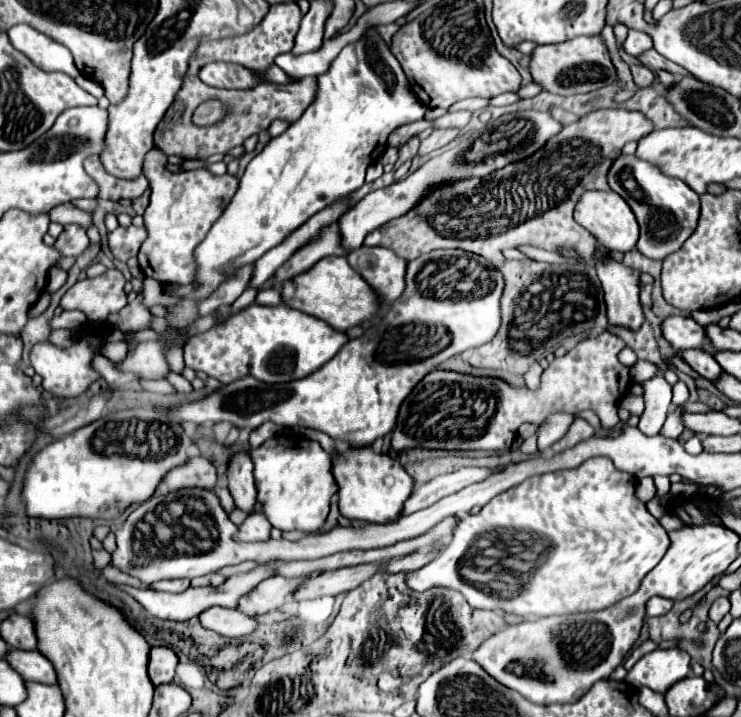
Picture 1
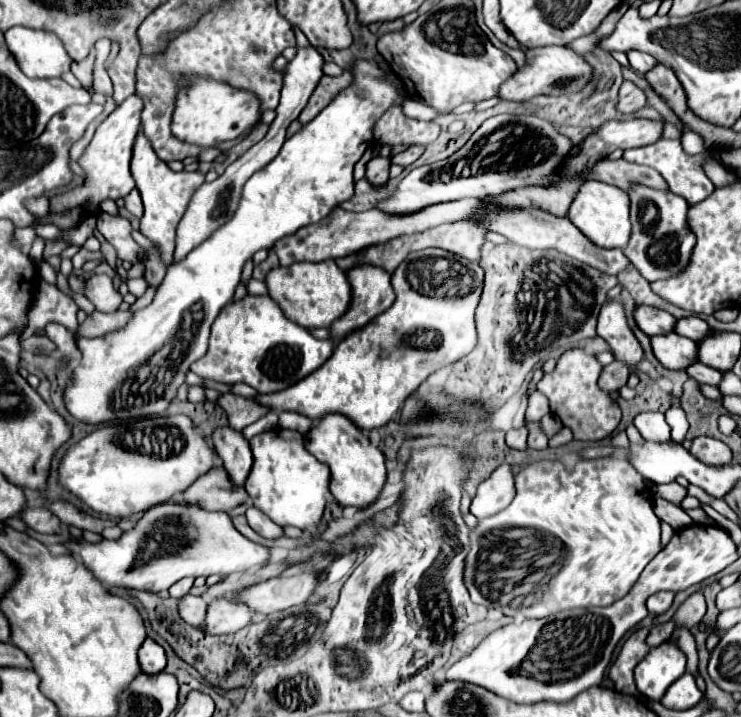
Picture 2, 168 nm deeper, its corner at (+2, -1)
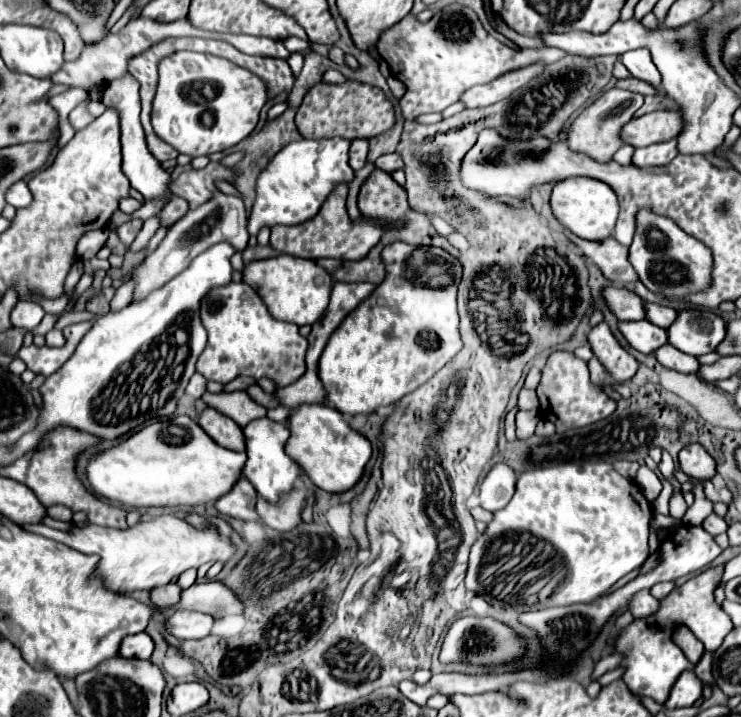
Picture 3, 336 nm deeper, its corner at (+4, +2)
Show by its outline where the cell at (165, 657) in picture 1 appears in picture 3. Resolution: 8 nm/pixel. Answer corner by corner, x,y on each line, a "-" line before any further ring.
141,632
141,634
133,634
133,636
125,636
121,640
121,656
123,658
151,658
153,652
153,640

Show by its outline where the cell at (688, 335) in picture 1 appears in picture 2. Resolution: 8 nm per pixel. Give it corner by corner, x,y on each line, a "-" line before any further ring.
637,305
637,309
635,309
633,315
635,315
637,325
649,337
663,335
663,333
673,333
675,331
675,321
677,319
671,313
667,313
667,311
661,311
661,309
655,309
655,307

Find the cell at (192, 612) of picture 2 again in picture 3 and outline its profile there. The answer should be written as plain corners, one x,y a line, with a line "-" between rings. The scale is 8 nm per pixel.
165,584
165,586
157,586
157,590
151,590
149,600
155,606
173,606
179,602
179,594
181,588
177,584

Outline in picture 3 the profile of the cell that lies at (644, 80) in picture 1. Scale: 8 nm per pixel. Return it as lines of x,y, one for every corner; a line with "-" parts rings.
611,88
603,92
591,106
587,106
569,126
567,130
567,146
573,152
587,154
595,162
611,162
613,154
623,146
621,140
621,128
633,118
633,114
641,108
643,96
633,94
627,90
617,90

